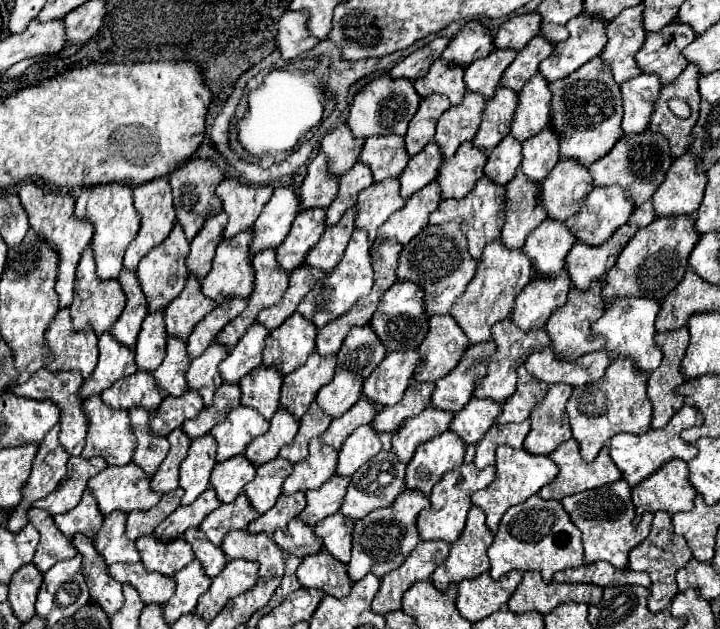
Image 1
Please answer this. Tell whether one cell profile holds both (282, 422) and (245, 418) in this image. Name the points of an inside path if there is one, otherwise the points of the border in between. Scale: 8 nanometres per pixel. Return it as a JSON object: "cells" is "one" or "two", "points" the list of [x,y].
{"cells":"two","points":[[245,455],[248,444],[254,438],[268,432],[271,426],[270,421]]}

